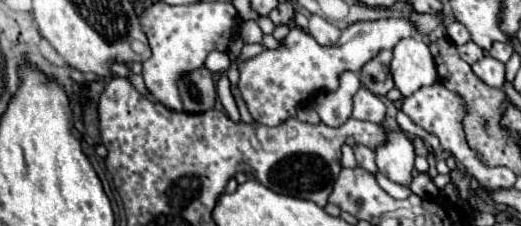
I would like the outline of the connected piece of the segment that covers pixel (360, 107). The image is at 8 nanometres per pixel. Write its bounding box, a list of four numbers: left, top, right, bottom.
[353,87,385,123]

